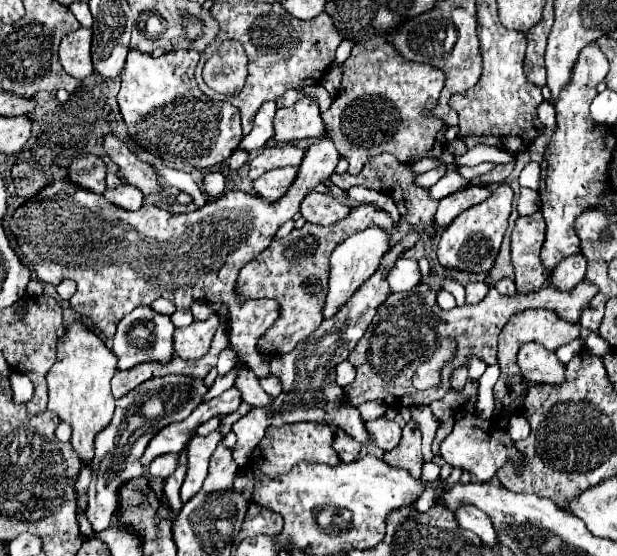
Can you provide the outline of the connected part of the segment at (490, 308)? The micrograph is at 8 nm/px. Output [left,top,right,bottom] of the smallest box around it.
[342,282,596,406]

